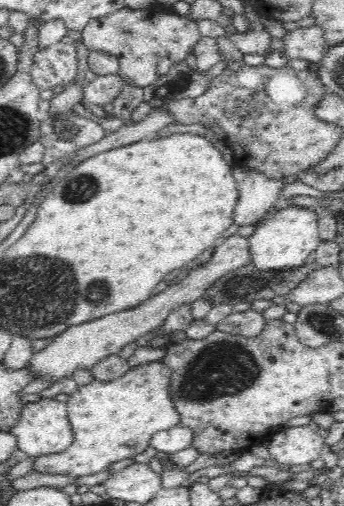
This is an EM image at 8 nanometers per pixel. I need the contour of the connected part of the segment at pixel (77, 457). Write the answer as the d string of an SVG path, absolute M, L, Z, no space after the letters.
M148 362L128 369L124 376L114 381L95 380L87 386L78 386L78 390L67 402L67 415L74 431L72 446L60 453L36 457L33 471L72 477L88 476L106 471L114 462L127 458L134 459L137 454L142 454L150 446L154 434L168 430L180 422L178 411L170 395L170 374L172 369L168 369L164 362Z

